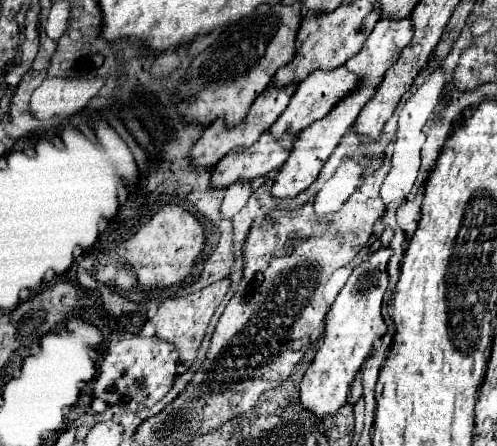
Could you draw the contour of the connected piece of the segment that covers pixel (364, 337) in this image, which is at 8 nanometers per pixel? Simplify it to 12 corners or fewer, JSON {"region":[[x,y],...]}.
{"region":[[390,247],[372,253],[328,311],[302,405],[338,413],[374,341]]}

